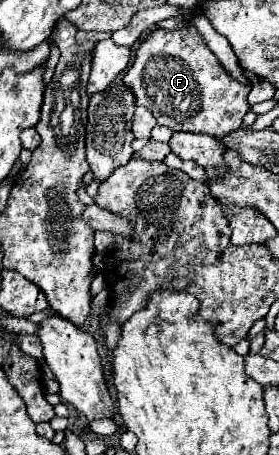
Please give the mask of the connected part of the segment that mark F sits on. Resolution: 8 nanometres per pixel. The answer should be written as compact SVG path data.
M189 22L181 30L151 32L139 46L123 84L133 92L135 104L145 106L157 124L169 126L175 132L205 132L215 138L243 126L243 116L251 110L247 104L249 86L239 86L225 70L213 52Z

